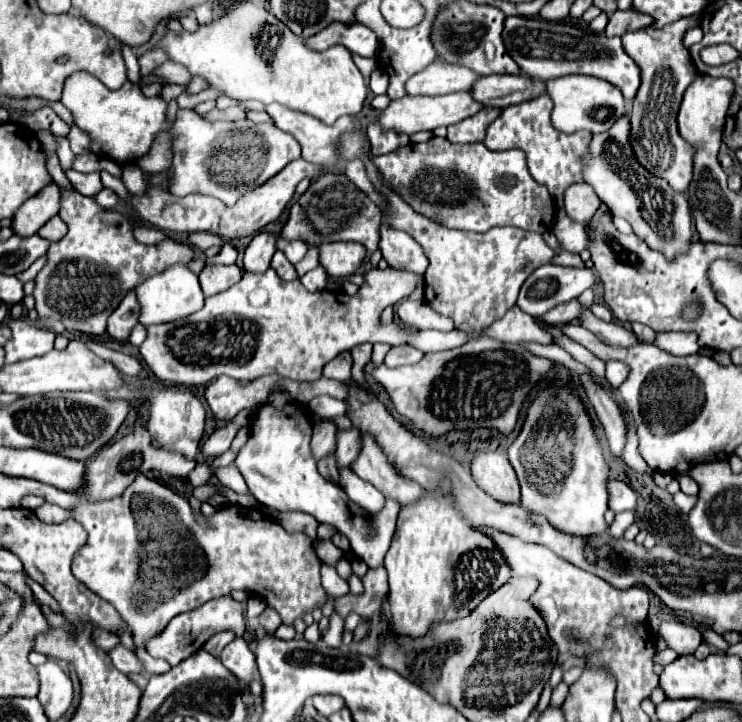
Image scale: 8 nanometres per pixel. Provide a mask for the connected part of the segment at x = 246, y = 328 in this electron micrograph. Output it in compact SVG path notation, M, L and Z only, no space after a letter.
M269 267L265 273L245 273L243 279L225 293L205 299L201 311L177 319L175 323L161 323L147 327L147 339L139 347L145 363L163 383L203 385L219 375L251 381L261 375L285 375L289 379L319 379L321 369L337 353L349 351L361 343L389 343L411 345L423 353L447 351L461 347L477 337L491 337L501 343L537 341L551 345L553 339L535 321L535 317L511 307L501 319L485 327L481 333L465 331L409 331L399 319L391 323L381 321L387 305L407 299L415 289L423 289L423 277L393 267L371 269L365 273L365 285L357 295L349 297L343 291L307 291L299 281L285 283Z

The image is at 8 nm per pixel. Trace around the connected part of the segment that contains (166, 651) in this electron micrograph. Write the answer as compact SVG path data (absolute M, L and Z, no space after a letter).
M231 597L211 599L211 601L207 601L205 605L201 605L199 609L193 609L193 611L189 611L189 613L177 615L173 621L169 621L169 625L167 625L161 633L153 635L153 637L147 641L146 649L154 658L163 658L169 661L171 667L175 667L183 661L183 659L187 659L189 655L193 655L195 651L199 651L211 635L215 635L215 633L219 633L219 631L225 631L225 629L231 629L231 631L235 631L237 635L243 635L243 631L245 631L243 605L237 603L237 601L231 599Z

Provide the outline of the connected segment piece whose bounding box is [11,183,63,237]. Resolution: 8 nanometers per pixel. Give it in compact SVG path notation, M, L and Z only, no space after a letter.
M49 183L35 197L27 199L13 217L13 231L21 237L35 235L61 209L61 185Z

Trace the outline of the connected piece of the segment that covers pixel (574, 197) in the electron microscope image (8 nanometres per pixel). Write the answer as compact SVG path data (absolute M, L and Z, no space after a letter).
M575 183L565 191L563 205L565 205L565 213L571 219L575 219L577 223L585 223L597 211L601 201L599 201L599 197L591 185Z

